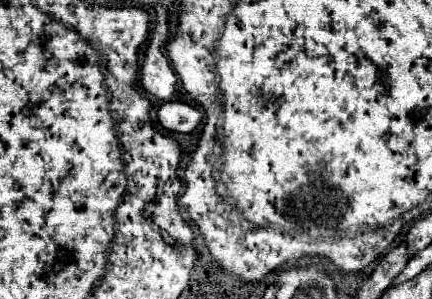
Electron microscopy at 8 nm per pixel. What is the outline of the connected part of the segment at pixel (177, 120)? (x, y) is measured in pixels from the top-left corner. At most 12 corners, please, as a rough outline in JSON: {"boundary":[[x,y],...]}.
{"boundary":[[167,101],[159,123],[177,133],[191,133],[203,111],[183,101]]}

